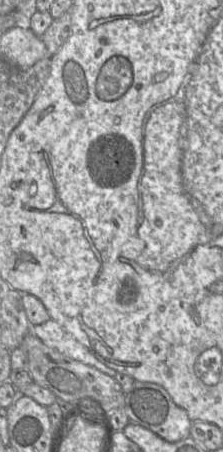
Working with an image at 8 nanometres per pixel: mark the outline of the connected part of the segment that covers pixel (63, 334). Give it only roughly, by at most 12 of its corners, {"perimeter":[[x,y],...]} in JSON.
{"perimeter":[[52,319],[32,326],[48,347],[93,366],[112,378],[85,345]]}

